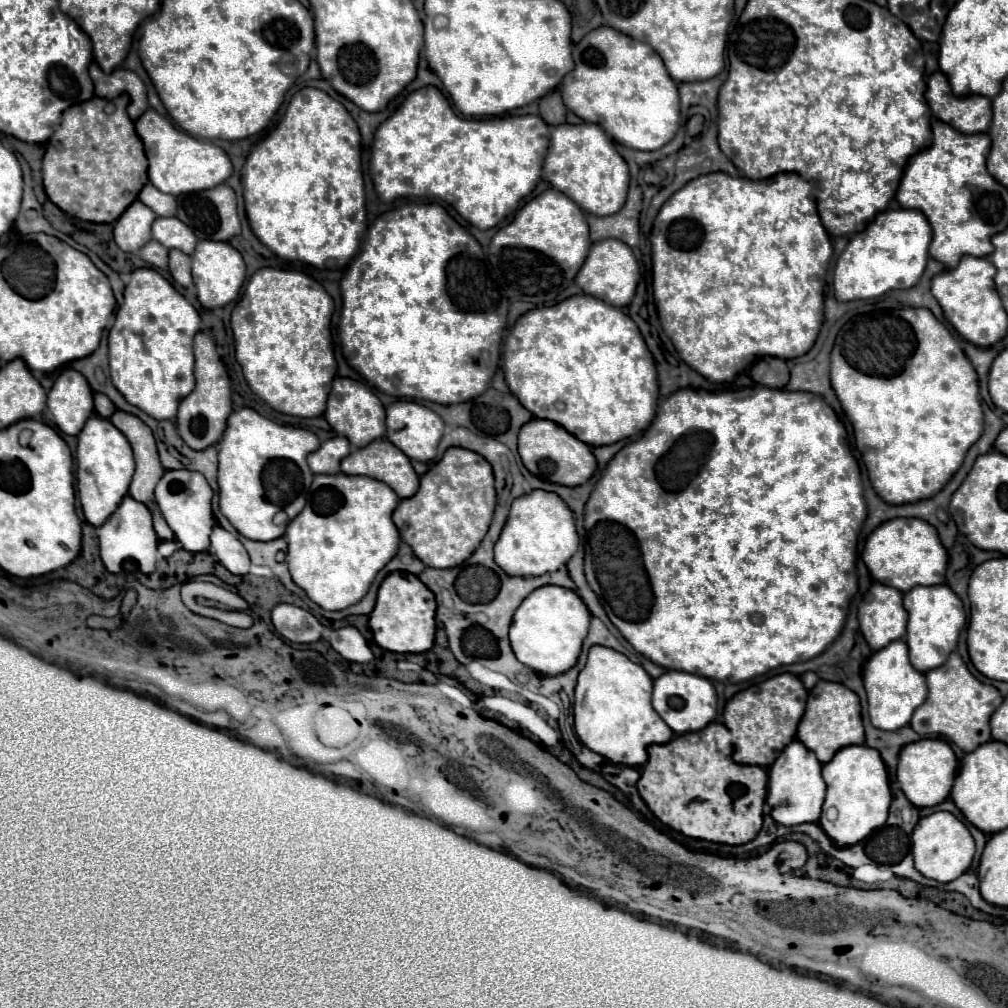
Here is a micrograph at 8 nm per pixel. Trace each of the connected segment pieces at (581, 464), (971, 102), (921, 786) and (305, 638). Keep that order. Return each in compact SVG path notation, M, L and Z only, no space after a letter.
M533 418L531 422L523 424L523 430L519 430L519 456L533 476L561 486L585 484L593 476L597 466L597 460L585 442L577 440L559 424L539 418Z
M931 74L925 96L933 116L941 122L947 122L961 134L979 134L989 130L992 120L991 100L975 94L957 98L951 92L945 74Z
M919 740L902 748L899 754L899 766L897 766L897 782L901 784L903 794L913 806L931 808L949 798L955 772L957 772L957 758L947 742Z
M277 604L271 612L271 622L283 638L297 644L317 642L323 632L323 626L313 614L291 604Z

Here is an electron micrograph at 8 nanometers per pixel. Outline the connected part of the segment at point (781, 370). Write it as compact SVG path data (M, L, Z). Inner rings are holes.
M761 358L751 366L751 378L757 384L769 388L785 388L789 382L789 368L787 362L781 358Z

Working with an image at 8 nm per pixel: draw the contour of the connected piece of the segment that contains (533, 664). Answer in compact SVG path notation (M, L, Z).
M541 586L523 600L513 616L513 624L509 630L511 648L519 662L543 676L565 674L571 666L575 666L579 658L589 620L591 614L587 606L573 590L561 586Z

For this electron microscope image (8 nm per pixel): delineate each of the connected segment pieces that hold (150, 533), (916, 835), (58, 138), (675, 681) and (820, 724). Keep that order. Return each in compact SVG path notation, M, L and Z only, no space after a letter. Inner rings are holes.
M125 496L119 508L111 514L111 518L101 528L97 528L97 538L101 560L111 574L119 574L125 560L135 560L143 574L151 574L155 570L155 554L159 538L153 530L151 512L147 510L147 506L135 502L131 496Z
M935 812L927 818L921 818L915 832L911 834L911 854L915 858L915 868L931 880L937 882L951 882L959 878L959 874L967 872L973 856L975 856L975 842L967 830L967 826L957 820L951 812Z
M121 94L119 98L113 100L103 100L95 96L63 112L61 124L55 130L53 138L49 140L43 158L43 186L49 200L69 216L99 224L115 222L119 214L123 214L123 210L127 210L127 206L137 200L139 190L147 184L147 156L143 150L143 142L139 140L135 126L127 116L127 102L129 102L127 94ZM55 144L61 144L61 150L57 150Z
M671 670L655 680L653 708L663 718L663 722L679 736L679 734L703 730L709 722L713 722L717 712L717 694L707 678L689 672Z
M819 680L817 686L809 692L807 710L799 724L797 740L803 742L811 752L815 752L815 756L819 758L821 764L827 764L835 756L835 752L845 746L863 744L865 734L863 734L861 706L859 706L857 694L851 692L849 688L845 688L843 684Z

